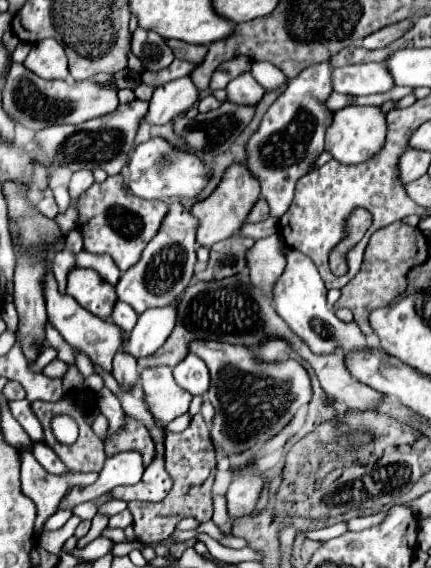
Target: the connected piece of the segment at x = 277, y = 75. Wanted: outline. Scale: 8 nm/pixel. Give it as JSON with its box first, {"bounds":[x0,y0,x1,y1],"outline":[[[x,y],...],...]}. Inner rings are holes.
{"bounds":[251,62,287,90],"outline":[[[253,62],[251,72],[257,78],[257,82],[263,84],[265,90],[275,90],[275,88],[283,86],[287,80],[285,74],[279,68],[275,68],[271,62]]]}

